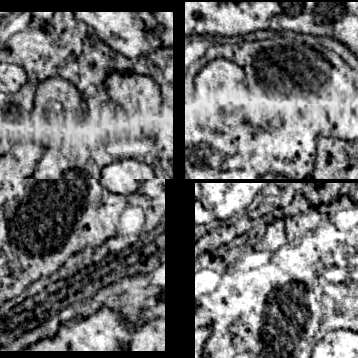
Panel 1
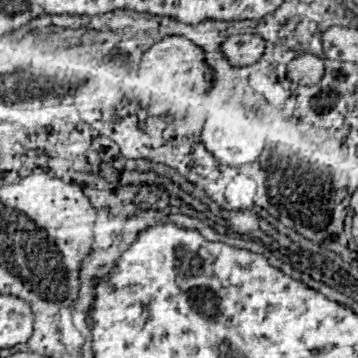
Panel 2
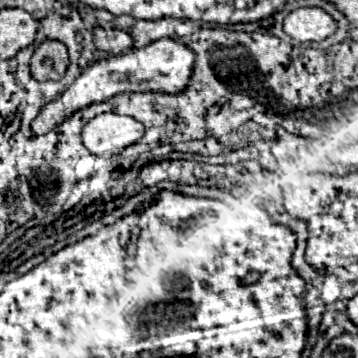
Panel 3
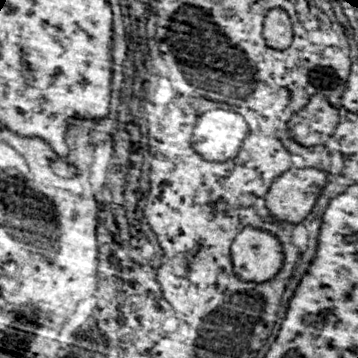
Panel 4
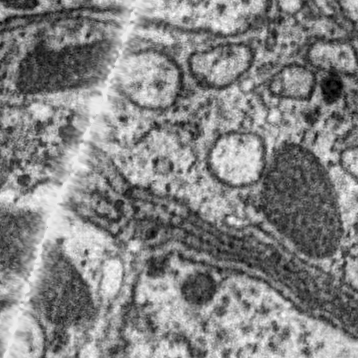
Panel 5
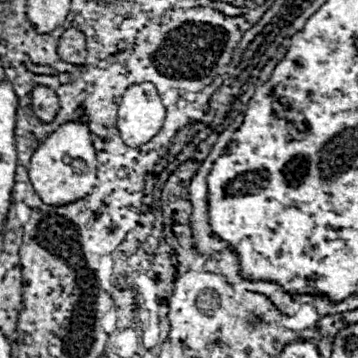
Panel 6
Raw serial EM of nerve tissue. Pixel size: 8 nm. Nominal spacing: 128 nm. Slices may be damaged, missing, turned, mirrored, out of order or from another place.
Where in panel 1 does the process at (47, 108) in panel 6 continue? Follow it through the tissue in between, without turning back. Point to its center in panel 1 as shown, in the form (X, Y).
(139, 95)

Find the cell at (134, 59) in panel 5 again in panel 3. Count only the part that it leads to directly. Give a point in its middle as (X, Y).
(165, 66)

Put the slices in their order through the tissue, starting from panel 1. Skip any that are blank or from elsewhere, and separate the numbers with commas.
1, 4, 5, 2, 6, 3

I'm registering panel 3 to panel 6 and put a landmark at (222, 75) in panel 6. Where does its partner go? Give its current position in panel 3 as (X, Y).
(65, 219)

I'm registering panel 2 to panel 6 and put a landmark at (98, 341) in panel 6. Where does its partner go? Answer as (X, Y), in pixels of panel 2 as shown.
(1, 112)

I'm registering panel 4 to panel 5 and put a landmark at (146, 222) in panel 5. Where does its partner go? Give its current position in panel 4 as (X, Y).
(134, 189)

